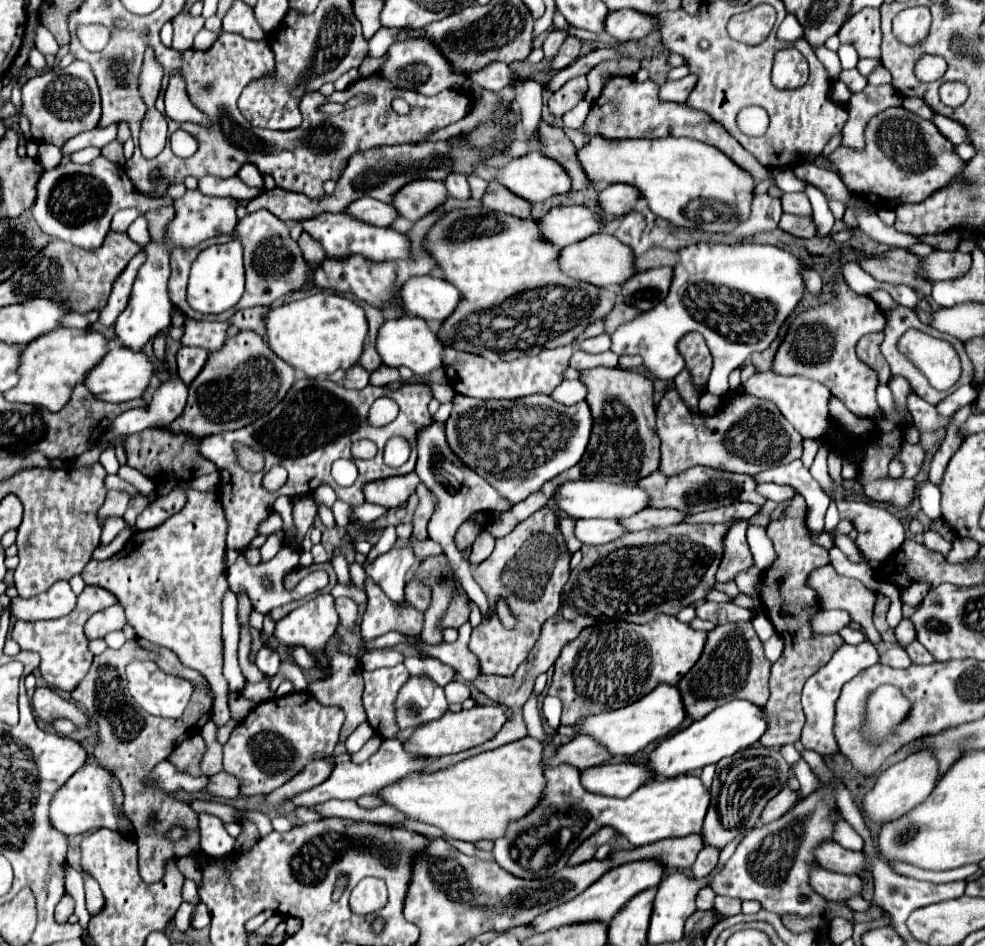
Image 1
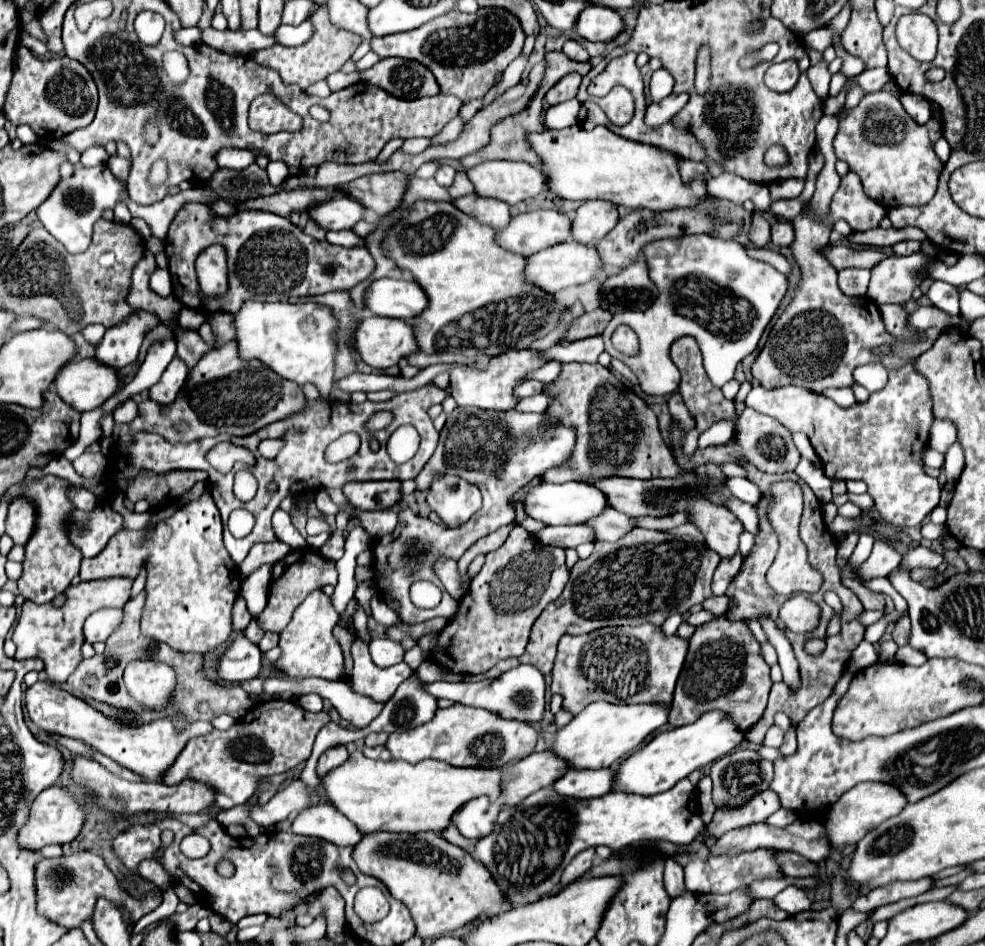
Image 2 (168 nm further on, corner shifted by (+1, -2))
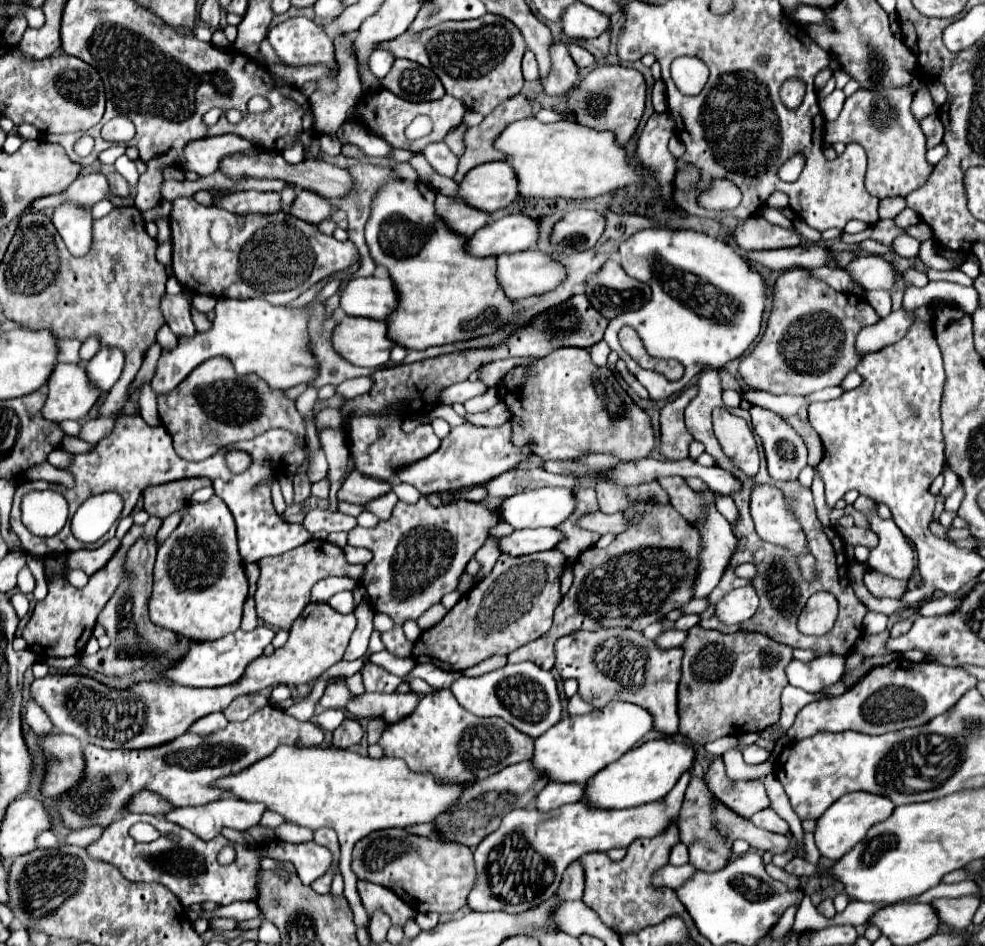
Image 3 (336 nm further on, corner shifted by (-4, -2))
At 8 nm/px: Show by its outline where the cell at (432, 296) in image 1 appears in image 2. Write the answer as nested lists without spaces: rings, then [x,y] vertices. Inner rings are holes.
[[[383,277],[367,287],[363,305],[379,317],[413,319],[425,309],[425,293],[415,281]]]

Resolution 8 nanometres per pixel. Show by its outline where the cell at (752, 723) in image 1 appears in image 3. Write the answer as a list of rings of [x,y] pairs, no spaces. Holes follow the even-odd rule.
[[[652,739],[640,747],[630,749],[624,753],[620,761],[614,761],[606,769],[602,769],[596,777],[586,783],[586,797],[584,801],[596,805],[600,809],[622,809],[622,807],[636,807],[650,801],[660,801],[670,793],[682,773],[692,769],[696,761],[696,749],[692,743],[674,741],[674,739]]]

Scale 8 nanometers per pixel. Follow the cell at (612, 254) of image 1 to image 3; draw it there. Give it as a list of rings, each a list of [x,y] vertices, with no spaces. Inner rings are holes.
[[[520,251],[498,257],[498,283],[510,299],[524,299],[556,289],[566,279],[566,267],[542,251]]]

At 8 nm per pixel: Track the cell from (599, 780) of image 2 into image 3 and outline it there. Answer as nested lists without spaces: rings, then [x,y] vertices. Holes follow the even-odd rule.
[[[552,781],[536,797],[536,807],[542,811],[552,811],[560,805],[582,801],[584,793],[586,793],[584,785],[562,785],[560,781]]]

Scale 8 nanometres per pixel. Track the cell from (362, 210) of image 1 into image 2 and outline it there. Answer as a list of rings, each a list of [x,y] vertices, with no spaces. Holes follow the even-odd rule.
[[[333,197],[331,201],[315,203],[307,209],[307,217],[325,231],[351,229],[361,219],[363,207],[349,197]]]

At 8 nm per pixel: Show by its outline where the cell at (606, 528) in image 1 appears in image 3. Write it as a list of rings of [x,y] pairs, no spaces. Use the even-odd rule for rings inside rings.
[[[520,529],[508,537],[502,537],[498,547],[502,553],[518,557],[518,555],[554,549],[562,539],[564,533],[558,533],[558,529]]]

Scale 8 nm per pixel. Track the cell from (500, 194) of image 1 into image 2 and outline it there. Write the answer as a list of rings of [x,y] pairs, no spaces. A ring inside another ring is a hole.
[[[475,193],[453,199],[451,201],[459,211],[475,217],[479,223],[489,225],[493,229],[501,229],[501,225],[509,223],[509,205],[503,201],[493,201],[487,197],[477,197]]]

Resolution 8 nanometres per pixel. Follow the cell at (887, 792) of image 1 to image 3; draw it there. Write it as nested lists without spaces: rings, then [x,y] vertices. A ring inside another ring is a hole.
[[[866,791],[848,793],[848,795],[840,797],[838,801],[834,801],[834,805],[830,805],[830,809],[826,809],[826,813],[816,821],[816,831],[814,831],[816,847],[820,849],[822,857],[838,861],[858,841],[864,839],[866,831],[872,825],[882,823],[884,819],[888,819],[892,815],[892,811],[894,811],[894,803],[888,797],[878,797],[876,793],[866,793]]]

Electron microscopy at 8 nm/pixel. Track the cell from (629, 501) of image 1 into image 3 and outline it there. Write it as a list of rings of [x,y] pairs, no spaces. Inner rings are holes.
[[[540,487],[508,497],[502,503],[500,519],[514,529],[526,527],[558,527],[576,509],[574,489]]]

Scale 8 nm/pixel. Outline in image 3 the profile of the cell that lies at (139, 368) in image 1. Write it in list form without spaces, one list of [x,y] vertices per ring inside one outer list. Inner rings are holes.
[[[58,363],[48,379],[48,399],[42,407],[42,415],[50,421],[66,421],[66,419],[84,419],[90,407],[100,399],[98,387],[90,385],[90,377],[84,367],[78,363]]]

